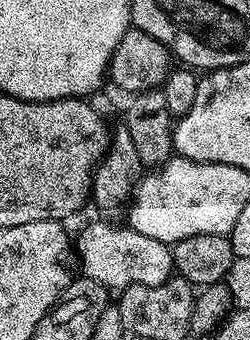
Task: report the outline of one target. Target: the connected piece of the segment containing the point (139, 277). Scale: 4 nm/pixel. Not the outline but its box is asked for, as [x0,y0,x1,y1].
[76,224,175,290]

